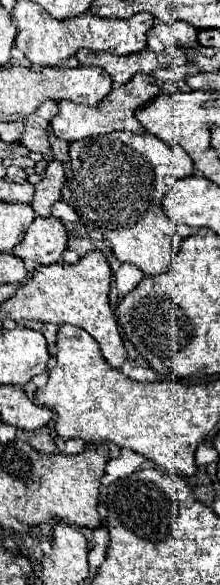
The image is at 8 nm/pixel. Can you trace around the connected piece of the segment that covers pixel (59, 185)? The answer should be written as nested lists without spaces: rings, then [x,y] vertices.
[[[51,161],[43,175],[43,181],[35,185],[35,197],[31,201],[35,215],[51,217],[51,207],[61,199],[63,185],[65,185],[63,165],[59,161]]]

